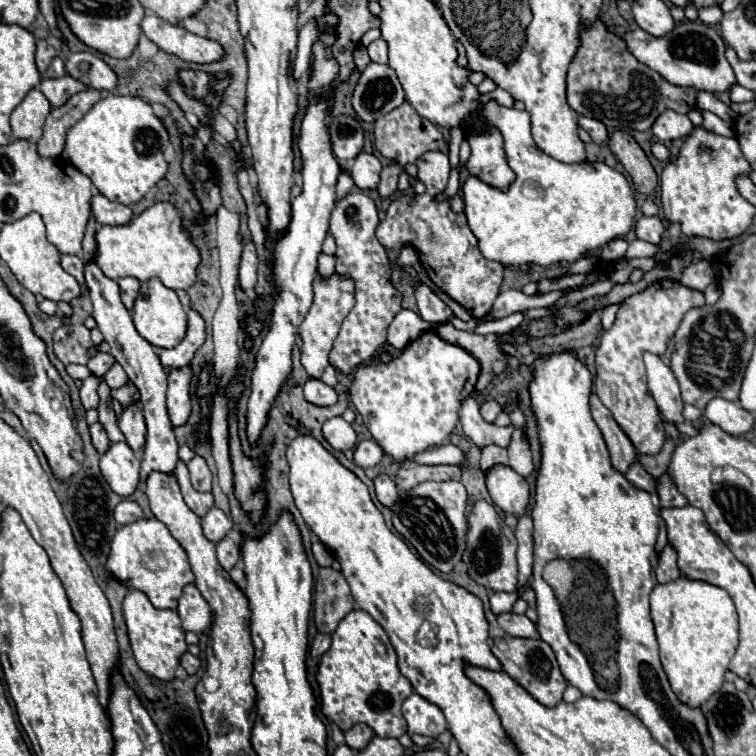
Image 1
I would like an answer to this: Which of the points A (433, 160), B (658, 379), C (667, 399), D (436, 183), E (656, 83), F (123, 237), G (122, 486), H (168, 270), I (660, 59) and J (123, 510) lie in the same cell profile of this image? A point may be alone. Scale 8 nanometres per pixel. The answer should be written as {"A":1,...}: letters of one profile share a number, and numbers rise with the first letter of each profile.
{"A":1,"B":2,"C":2,"D":1,"E":3,"F":4,"G":5,"H":4,"I":6,"J":7}

